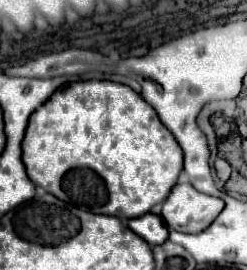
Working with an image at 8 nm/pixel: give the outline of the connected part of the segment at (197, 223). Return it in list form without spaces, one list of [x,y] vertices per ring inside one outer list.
[[[176,184],[162,206],[162,218],[170,230],[198,234],[222,212],[224,202],[198,192],[192,184]]]

